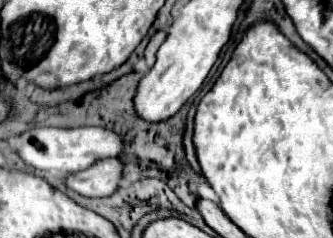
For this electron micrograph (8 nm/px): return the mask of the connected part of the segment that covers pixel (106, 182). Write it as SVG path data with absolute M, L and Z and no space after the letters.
M102 159L92 167L66 179L66 185L84 197L110 197L118 189L118 179L122 175L120 159Z

